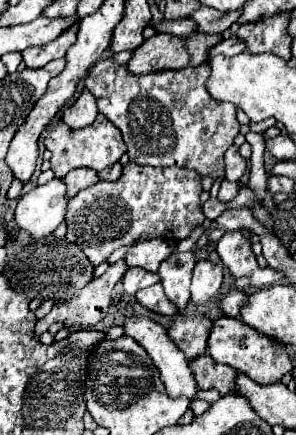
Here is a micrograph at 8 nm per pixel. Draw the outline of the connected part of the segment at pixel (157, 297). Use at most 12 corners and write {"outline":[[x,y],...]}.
{"outline":[[151,285],[135,295],[137,303],[159,315],[177,309],[163,293],[163,285]]}

